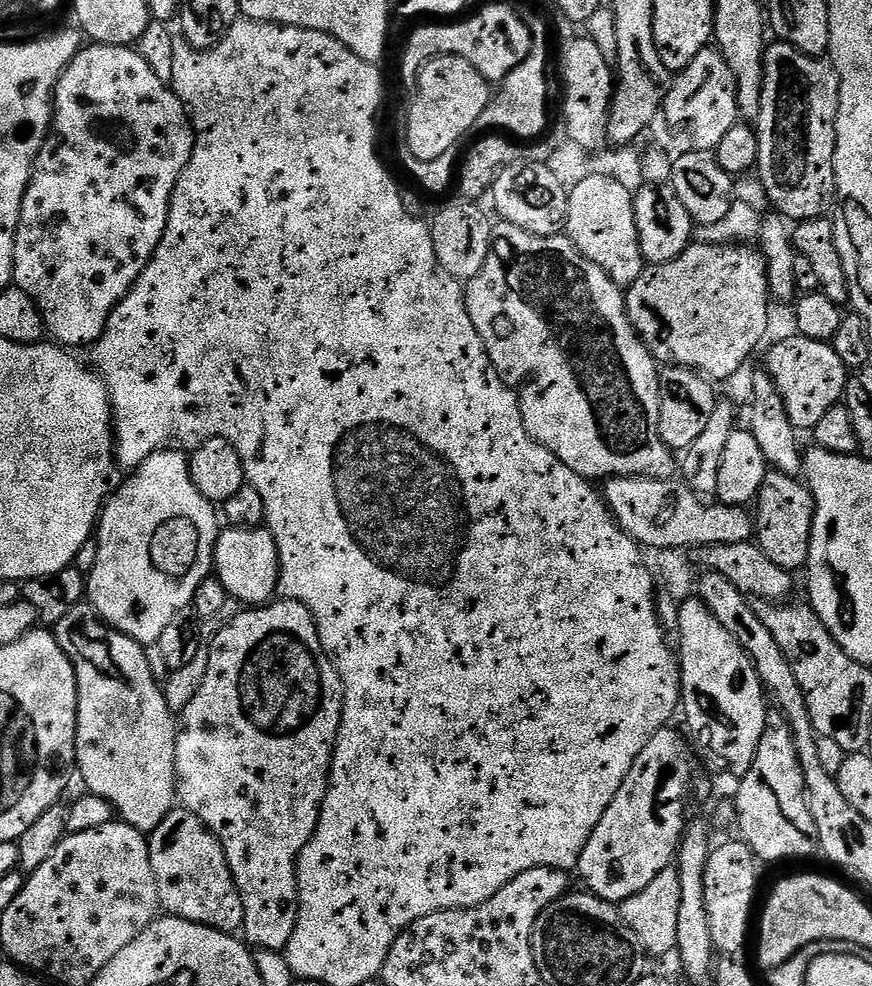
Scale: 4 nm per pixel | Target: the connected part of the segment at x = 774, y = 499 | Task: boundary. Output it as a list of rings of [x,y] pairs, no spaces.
[[[770,470],[754,501],[754,540],[762,554],[782,566],[782,570],[796,574],[808,563],[812,523],[816,513],[816,499],[803,479],[788,476],[785,472]]]

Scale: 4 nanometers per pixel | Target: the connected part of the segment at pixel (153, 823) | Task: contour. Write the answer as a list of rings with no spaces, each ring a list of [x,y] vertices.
[[[85,602],[79,604],[74,610],[70,610],[70,614],[66,614],[66,618],[62,618],[62,622],[58,622],[54,626],[54,635],[57,642],[62,646],[62,650],[70,658],[70,662],[74,666],[74,674],[76,675],[76,689],[78,690],[78,710],[76,711],[76,762],[75,767],[78,769],[78,776],[84,779],[84,784],[89,793],[94,796],[100,796],[112,805],[115,815],[121,821],[130,826],[134,826],[137,830],[145,834],[151,834],[157,826],[162,822],[162,818],[166,818],[166,814],[172,811],[174,801],[177,799],[176,794],[176,730],[177,721],[174,719],[174,712],[168,709],[168,700],[164,697],[162,689],[156,685],[156,676],[152,673],[152,664],[148,661],[148,656],[142,645],[136,640],[131,640],[126,634],[122,634],[111,623],[103,624],[100,621],[101,613],[93,608],[91,603]]]

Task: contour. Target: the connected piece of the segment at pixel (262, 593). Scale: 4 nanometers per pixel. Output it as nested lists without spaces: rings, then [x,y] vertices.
[[[228,528],[221,531],[216,540],[213,565],[215,575],[228,594],[235,601],[246,602],[245,605],[260,606],[267,603],[279,587],[280,555],[272,533],[266,528]]]

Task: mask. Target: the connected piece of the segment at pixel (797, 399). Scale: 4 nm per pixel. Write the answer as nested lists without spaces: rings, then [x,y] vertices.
[[[791,334],[780,340],[768,352],[766,371],[786,402],[786,414],[797,430],[815,430],[818,421],[836,404],[844,399],[844,387],[848,381],[849,369],[844,367],[842,358],[834,354],[831,343]]]

